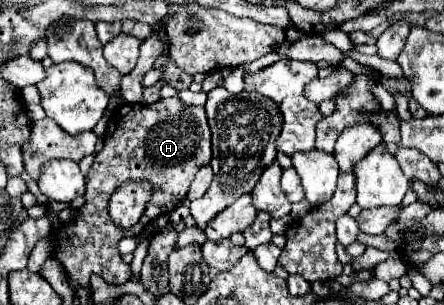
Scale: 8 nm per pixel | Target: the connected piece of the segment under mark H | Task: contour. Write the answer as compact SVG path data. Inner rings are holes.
M174 96L158 100L154 104L124 104L116 108L116 112L108 120L104 146L96 154L88 172L86 204L80 208L74 222L62 226L52 234L54 256L70 276L72 288L88 288L92 272L102 276L110 284L126 284L132 272L130 266L122 262L118 242L128 234L140 234L146 224L160 214L172 212L186 198L196 172L210 162L210 156L210 128L204 106L190 108L184 106L178 96ZM132 178L150 180L156 186L156 192L140 222L130 230L122 230L110 220L106 206L116 186L120 186L122 182L130 182Z

